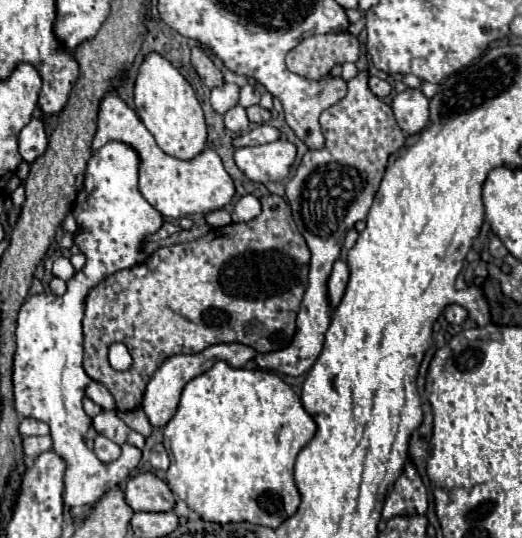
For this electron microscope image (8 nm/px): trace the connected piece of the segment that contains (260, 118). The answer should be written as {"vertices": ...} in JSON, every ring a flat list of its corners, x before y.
{"vertices":[[249,106,247,108,247,116,249,116,249,120,253,122,253,124,265,124,269,118,271,118,271,114,269,114,269,110,265,110,265,108,261,108,261,106]]}

